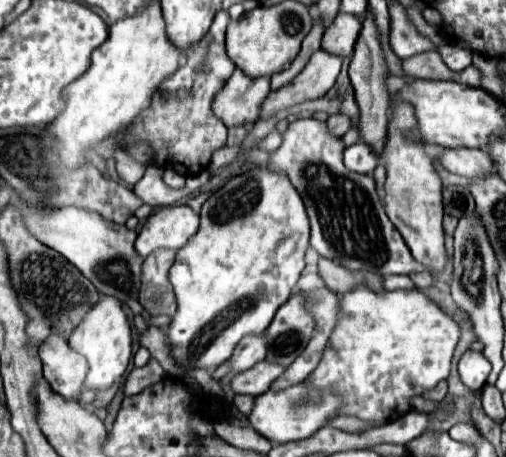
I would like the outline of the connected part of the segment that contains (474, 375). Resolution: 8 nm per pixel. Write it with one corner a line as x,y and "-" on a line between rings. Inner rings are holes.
466,350
458,362
458,372
468,390
480,390
490,374
490,362
482,352

